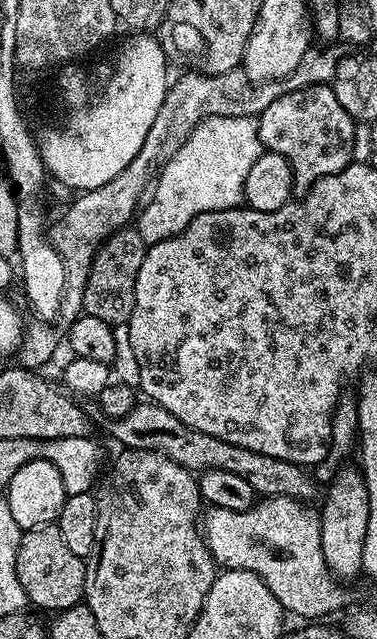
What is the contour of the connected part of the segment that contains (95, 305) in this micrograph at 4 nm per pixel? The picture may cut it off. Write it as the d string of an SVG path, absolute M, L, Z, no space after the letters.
M134 226L113 232L100 245L88 274L88 282L84 286L82 312L85 315L100 318L115 326L125 325L129 321L132 306L136 306L136 274L140 274L140 262L144 262L147 247L147 237L143 233L141 236Z

